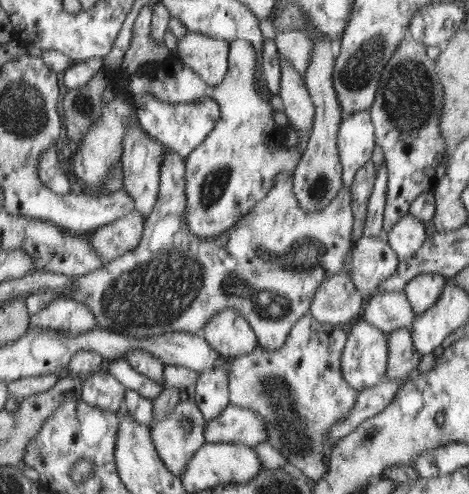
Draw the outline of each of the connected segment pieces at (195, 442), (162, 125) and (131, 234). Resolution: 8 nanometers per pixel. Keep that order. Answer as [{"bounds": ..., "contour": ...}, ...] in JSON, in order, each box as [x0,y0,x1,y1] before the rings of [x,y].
[{"bounds":[151,401,207,477],"contour":[[[184,401],[175,402],[168,414],[154,422],[152,418],[151,437],[158,450],[160,459],[167,465],[167,468],[176,476],[181,477],[183,470],[186,470],[188,462],[195,456],[195,453],[205,443],[204,426],[207,424],[206,418],[200,412],[199,405],[196,402]]]},{"bounds":[134,91,222,157],"contour":[[[144,91],[134,95],[134,106],[141,129],[156,141],[174,149],[180,156],[187,157],[203,140],[211,134],[212,129],[220,120],[222,110],[220,104],[211,98],[190,102],[166,103],[156,99],[152,93]]]},{"bounds":[86,211,145,263],"contour":[[[138,211],[114,220],[86,236],[105,263],[139,247],[145,234],[145,217]]]}]

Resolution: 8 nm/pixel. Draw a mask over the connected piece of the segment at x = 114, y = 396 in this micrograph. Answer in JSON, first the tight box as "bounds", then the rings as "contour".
{"bounds":[81,370,127,411],"contour":[[[106,370],[88,374],[84,379],[81,398],[90,405],[108,411],[117,411],[125,402],[127,388]]]}

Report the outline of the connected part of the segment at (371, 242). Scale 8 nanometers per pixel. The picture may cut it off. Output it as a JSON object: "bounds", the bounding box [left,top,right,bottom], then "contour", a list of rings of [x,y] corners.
{"bounds":[349,235,400,297],"contour":[[[364,235],[354,243],[351,256],[349,277],[365,297],[373,295],[376,287],[394,275],[400,262],[387,241]]]}

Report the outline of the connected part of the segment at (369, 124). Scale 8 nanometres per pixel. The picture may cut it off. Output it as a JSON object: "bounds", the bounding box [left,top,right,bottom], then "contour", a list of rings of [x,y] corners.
{"bounds":[339,111,376,188],"contour":[[[358,111],[343,117],[339,130],[339,156],[343,163],[343,186],[350,188],[356,171],[371,160],[376,146],[371,111]]]}

